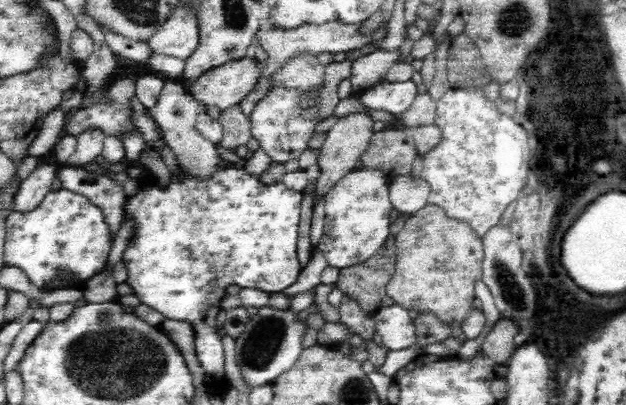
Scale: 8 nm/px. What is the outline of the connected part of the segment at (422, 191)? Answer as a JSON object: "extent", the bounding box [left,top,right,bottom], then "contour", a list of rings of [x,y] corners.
{"extent":[389,174,431,215],"contour":[[[398,174],[396,178],[389,181],[389,200],[398,213],[414,215],[418,210],[422,210],[428,205],[430,192],[431,186],[422,177],[415,179],[410,174]]]}

